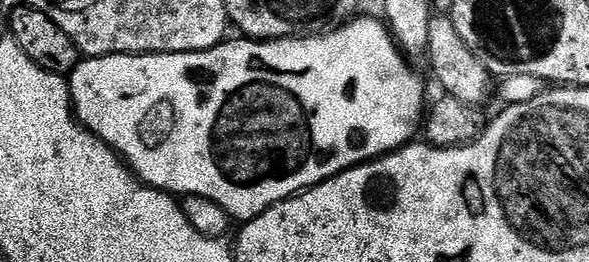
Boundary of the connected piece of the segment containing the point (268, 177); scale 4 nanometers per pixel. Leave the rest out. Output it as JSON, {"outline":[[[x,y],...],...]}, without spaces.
{"outline":[[[354,16],[352,21],[346,21],[328,33],[311,37],[280,37],[277,41],[229,39],[213,49],[198,53],[116,53],[78,60],[77,66],[67,77],[74,114],[83,128],[91,130],[100,141],[110,145],[117,156],[137,174],[137,178],[151,188],[185,197],[206,197],[219,203],[219,207],[223,207],[223,211],[227,211],[234,222],[250,221],[275,203],[296,197],[298,193],[339,175],[345,169],[353,169],[356,165],[364,165],[386,153],[393,153],[410,144],[416,138],[413,137],[416,133],[418,136],[427,109],[421,77],[408,65],[410,62],[393,40],[388,24],[381,19],[376,21],[373,17],[361,16]]]}

